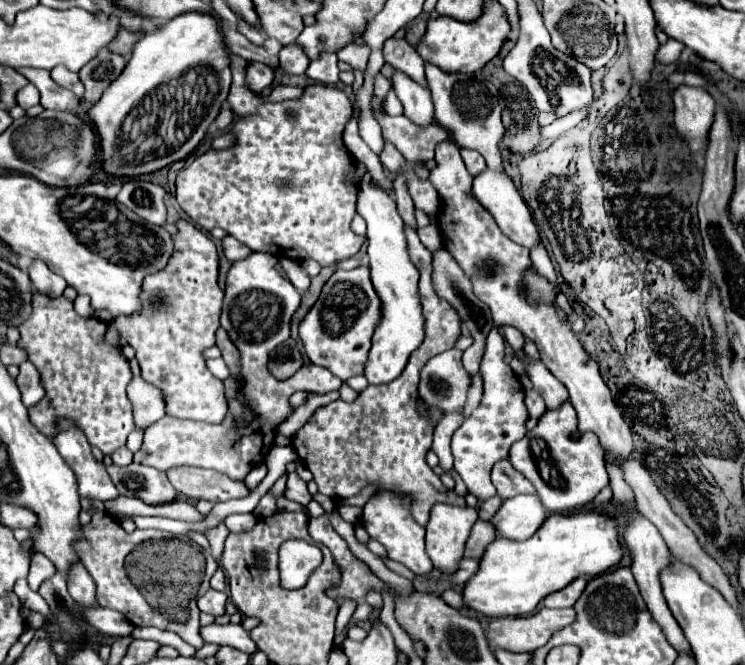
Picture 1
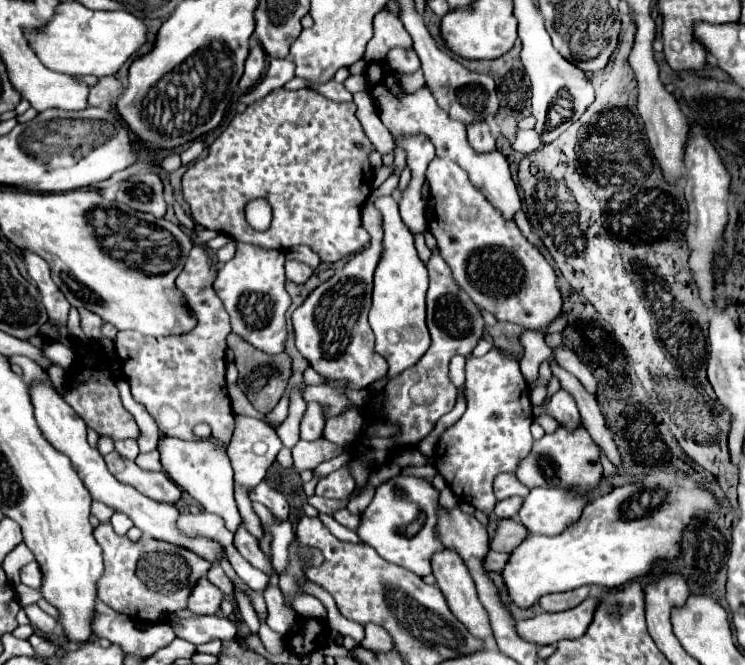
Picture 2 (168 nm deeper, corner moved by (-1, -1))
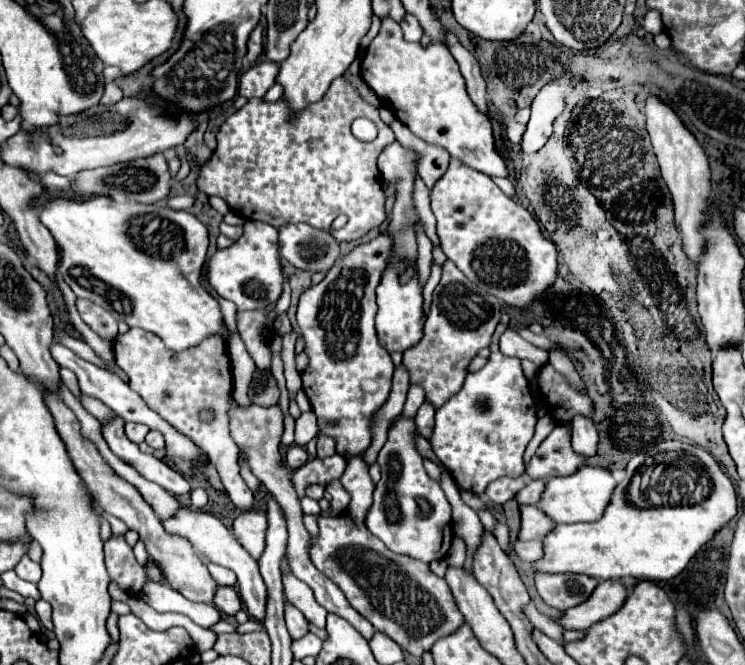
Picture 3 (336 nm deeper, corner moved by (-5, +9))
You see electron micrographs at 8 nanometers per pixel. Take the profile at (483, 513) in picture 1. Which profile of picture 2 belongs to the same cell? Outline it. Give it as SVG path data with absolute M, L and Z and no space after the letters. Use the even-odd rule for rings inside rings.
M520 496L506 498L506 500L496 502L494 514L496 514L498 518L514 518L514 514L520 510L520 506L522 506L522 498L520 498Z

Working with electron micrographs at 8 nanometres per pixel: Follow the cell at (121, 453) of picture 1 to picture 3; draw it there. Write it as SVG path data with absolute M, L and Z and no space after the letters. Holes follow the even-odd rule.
M126 422L126 436L136 444L144 442L144 436L148 434L148 430L150 430L148 426L142 426L142 424L136 424L136 422Z

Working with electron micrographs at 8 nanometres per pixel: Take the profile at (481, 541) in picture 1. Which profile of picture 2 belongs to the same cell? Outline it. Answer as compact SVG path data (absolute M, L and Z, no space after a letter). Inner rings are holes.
M512 518L500 520L494 530L494 538L490 540L490 550L510 552L526 538L526 534L528 534L528 530L522 528L522 524L518 520L512 520Z

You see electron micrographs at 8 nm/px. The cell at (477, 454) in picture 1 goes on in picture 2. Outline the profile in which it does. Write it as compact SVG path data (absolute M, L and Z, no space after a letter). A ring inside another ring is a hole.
M494 346L480 358L466 358L466 402L468 408L464 416L442 434L434 452L434 466L444 474L456 498L470 502L482 512L492 512L496 504L492 492L494 476L500 472L514 472L518 462L530 454L534 442L530 434L530 424L534 420L530 386L518 362Z

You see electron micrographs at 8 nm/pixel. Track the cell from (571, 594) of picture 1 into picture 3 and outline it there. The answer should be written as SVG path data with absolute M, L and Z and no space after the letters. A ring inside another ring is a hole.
M536 574L538 594L548 606L560 612L582 604L596 586L596 578L582 574Z

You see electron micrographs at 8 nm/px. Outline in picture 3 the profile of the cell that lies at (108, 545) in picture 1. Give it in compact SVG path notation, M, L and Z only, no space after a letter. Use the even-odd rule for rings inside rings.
M112 536L106 544L104 544L104 552L106 552L106 568L108 574L114 582L120 584L122 590L138 594L146 582L146 578L158 580L162 582L162 572L156 568L154 562L148 562L148 566L140 566L134 560L132 548L126 544L124 538L116 538Z

